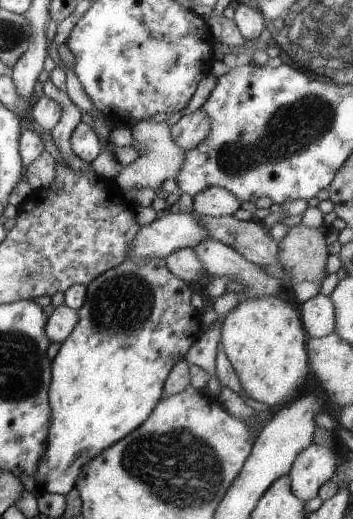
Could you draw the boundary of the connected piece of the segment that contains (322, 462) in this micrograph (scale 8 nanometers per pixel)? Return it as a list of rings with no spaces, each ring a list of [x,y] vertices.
[[[309,443],[305,450],[301,450],[287,476],[289,477],[291,494],[301,502],[307,502],[318,496],[319,486],[327,482],[329,477],[334,477],[337,460],[328,446],[319,446]]]

